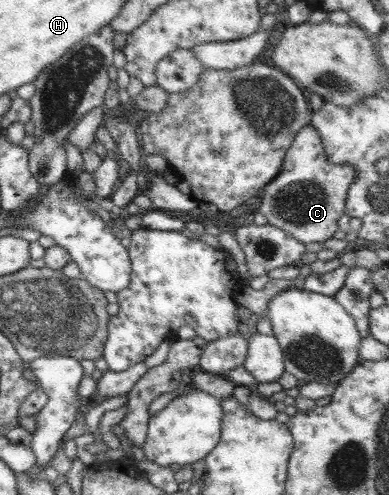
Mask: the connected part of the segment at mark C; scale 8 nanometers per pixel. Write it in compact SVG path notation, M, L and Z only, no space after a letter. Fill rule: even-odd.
M305 125L298 130L294 141L290 144L280 174L267 183L266 187L264 186L262 202L256 211L266 216L267 223L280 227L294 239L300 240L300 243L305 245L316 243L316 247L324 246L327 239L331 238L339 229L338 219L345 214L346 198L350 184L355 179L355 172L354 167L329 163L318 132L314 126Z

